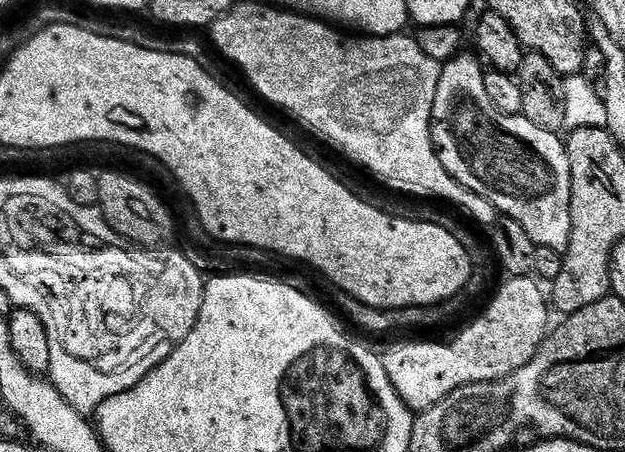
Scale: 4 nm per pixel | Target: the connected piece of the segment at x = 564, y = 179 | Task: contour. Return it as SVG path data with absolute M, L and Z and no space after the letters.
M468 52L441 65L432 109L436 154L454 180L482 196L503 217L518 220L537 246L563 252L570 244L572 227L572 177L565 139L543 130L523 113L503 114L488 95L483 69L481 59L471 58Z

